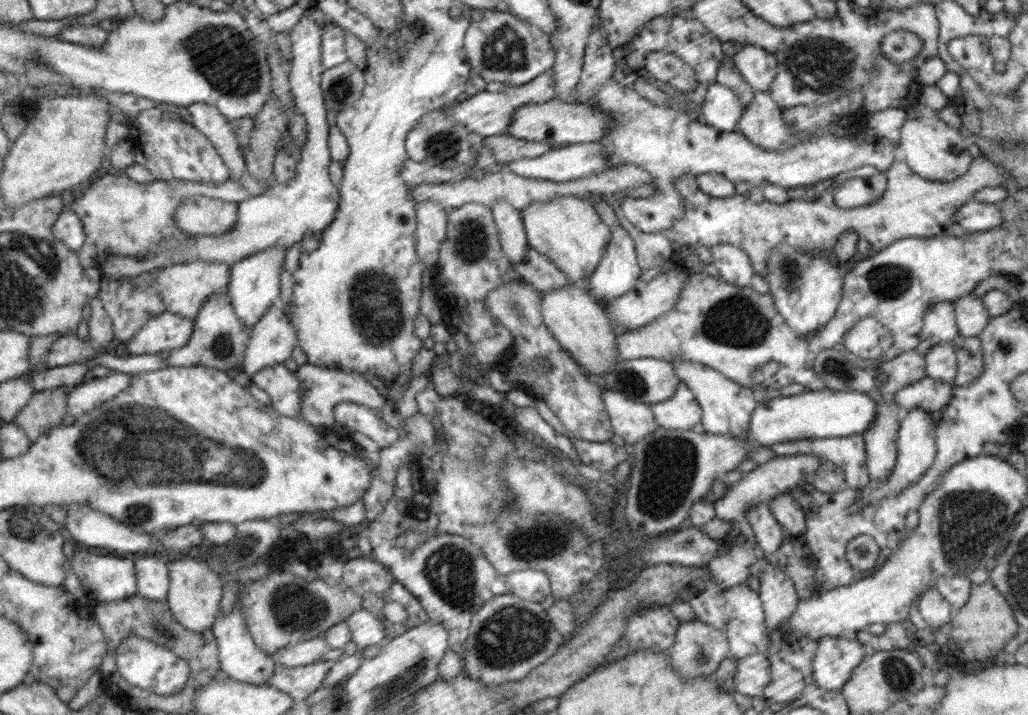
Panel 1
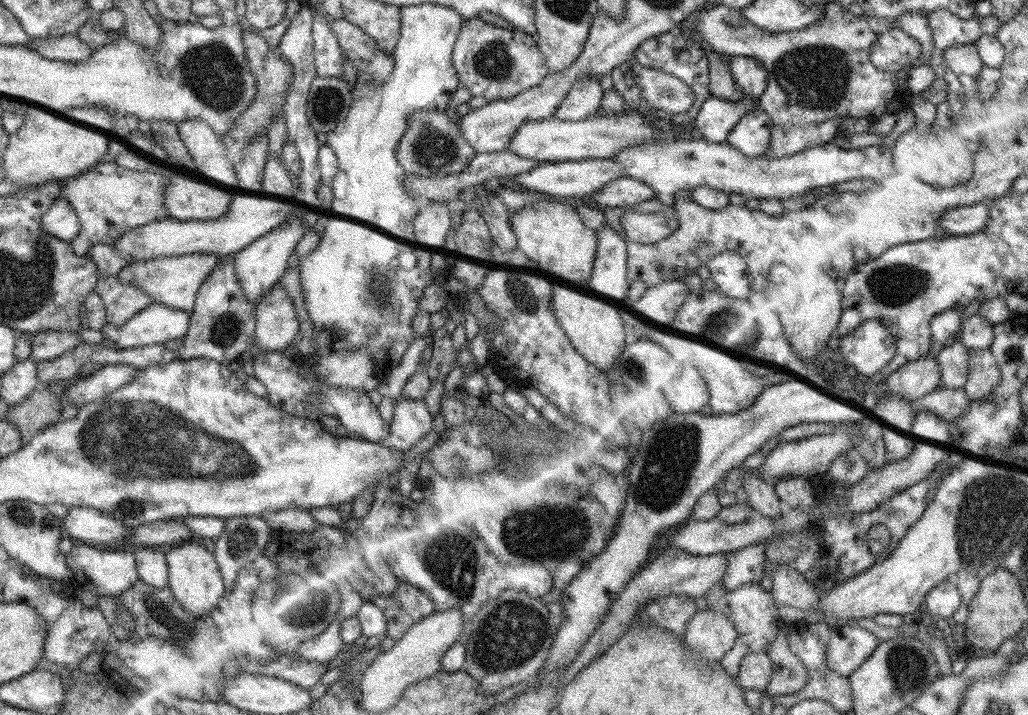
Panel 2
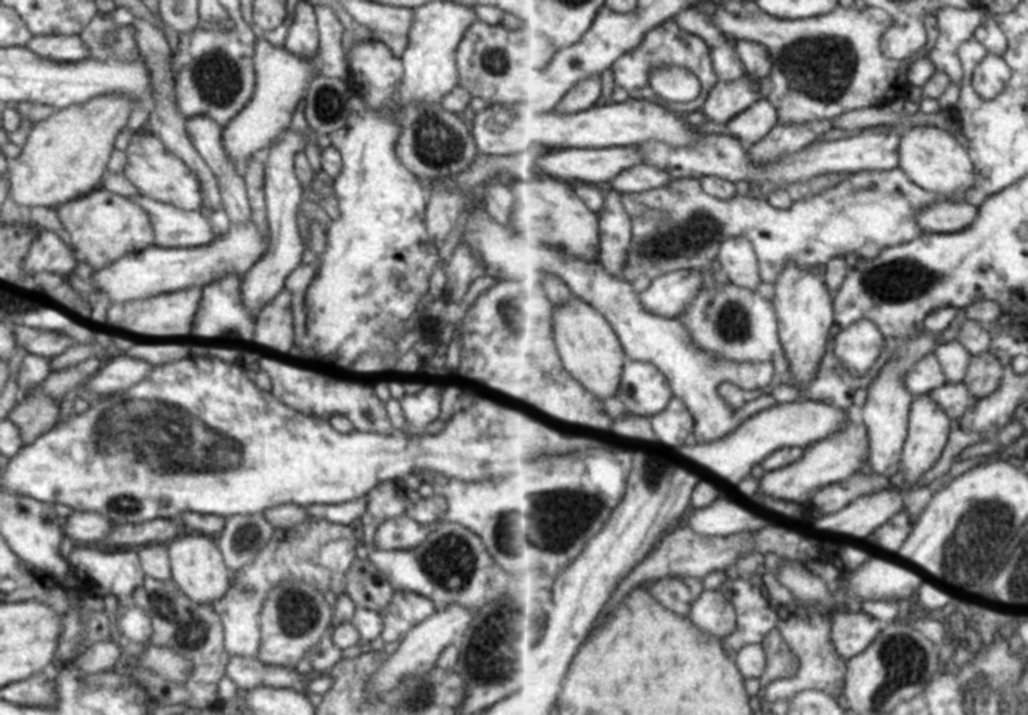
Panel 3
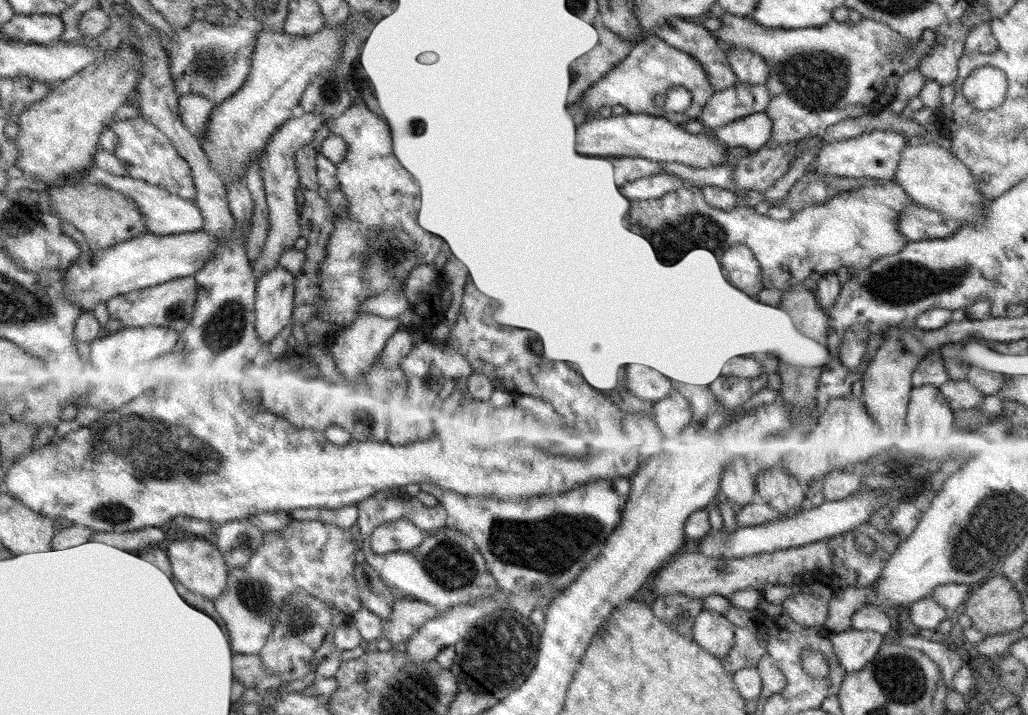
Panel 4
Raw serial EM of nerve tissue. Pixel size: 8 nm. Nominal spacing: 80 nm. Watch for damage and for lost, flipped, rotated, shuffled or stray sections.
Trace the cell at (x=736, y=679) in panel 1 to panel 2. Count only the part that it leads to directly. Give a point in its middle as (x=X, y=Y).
(x=755, y=670)

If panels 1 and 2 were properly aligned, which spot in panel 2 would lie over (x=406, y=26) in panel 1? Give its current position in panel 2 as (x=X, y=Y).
(x=397, y=38)

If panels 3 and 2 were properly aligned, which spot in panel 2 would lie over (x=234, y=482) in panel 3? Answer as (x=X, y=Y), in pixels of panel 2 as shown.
(x=228, y=485)

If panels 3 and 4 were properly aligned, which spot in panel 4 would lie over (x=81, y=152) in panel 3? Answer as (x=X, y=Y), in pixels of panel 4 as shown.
(x=74, y=134)

